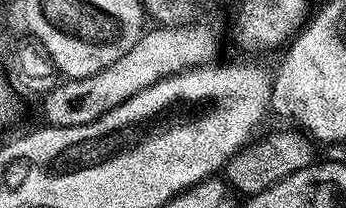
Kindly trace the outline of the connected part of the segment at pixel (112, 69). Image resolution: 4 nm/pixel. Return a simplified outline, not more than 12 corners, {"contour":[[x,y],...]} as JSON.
{"contour":[[204,23],[147,30],[108,69],[41,96],[48,127],[88,125],[219,58]]}

